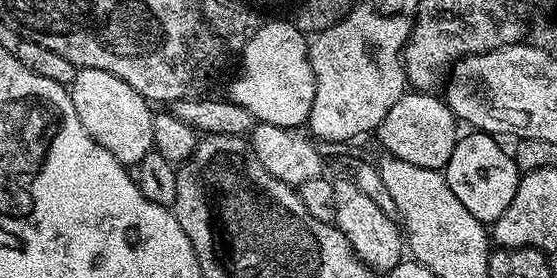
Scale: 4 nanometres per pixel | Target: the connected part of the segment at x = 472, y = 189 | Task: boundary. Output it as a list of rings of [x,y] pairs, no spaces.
[[[469,132],[469,135],[458,137],[455,152],[451,152],[451,160],[443,171],[447,184],[455,196],[459,196],[459,204],[471,212],[482,224],[492,224],[503,215],[511,204],[519,181],[519,171],[512,153],[500,146],[494,135],[484,132]]]

